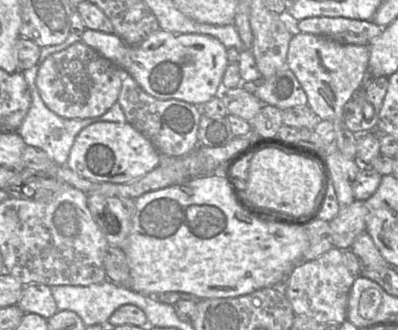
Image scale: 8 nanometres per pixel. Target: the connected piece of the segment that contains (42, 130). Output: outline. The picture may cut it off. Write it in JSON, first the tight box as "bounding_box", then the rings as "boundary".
{"bounding_box":[17,33,127,166],"boundary":[[[70,33],[63,43],[42,47],[38,62],[33,67],[22,72],[30,90],[31,104],[23,123],[17,130],[17,133],[22,137],[26,145],[42,149],[56,163],[56,165],[59,166],[66,166],[74,141],[80,131],[85,127],[96,122],[127,122],[126,116],[118,102],[116,102],[105,114],[99,117],[87,119],[66,119],[51,111],[41,99],[36,86],[36,77],[41,64],[49,55],[60,52],[80,40],[81,37],[74,33]]]}

